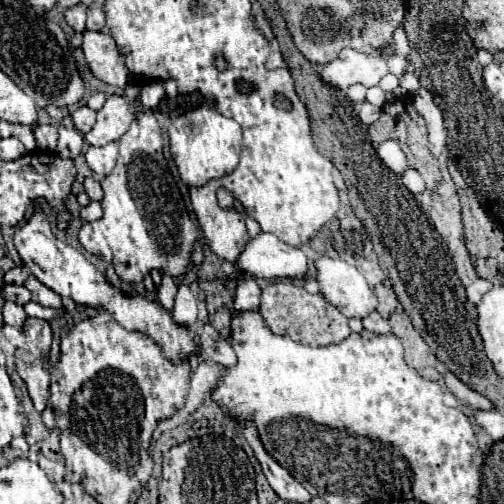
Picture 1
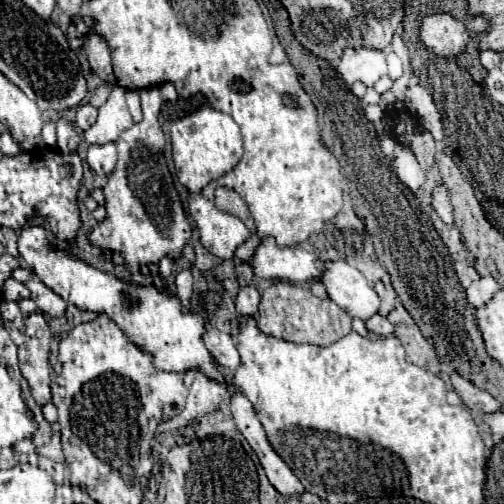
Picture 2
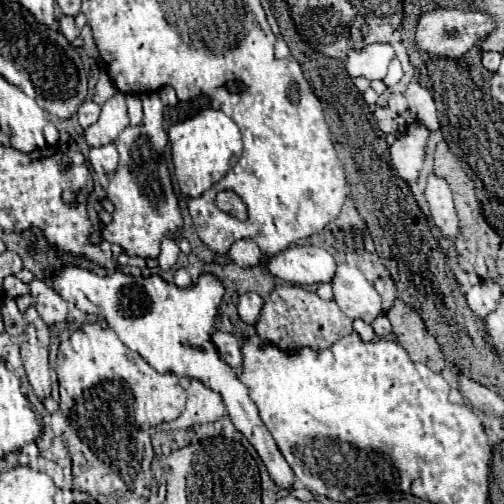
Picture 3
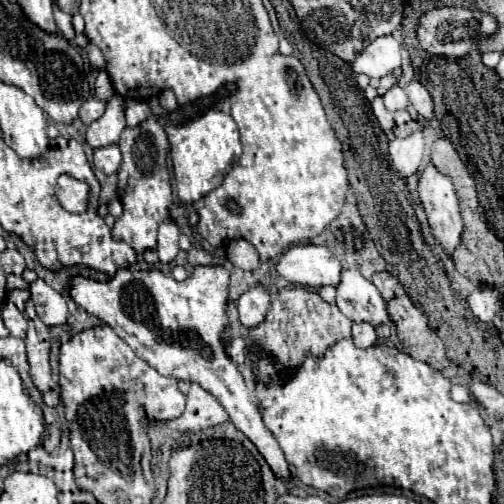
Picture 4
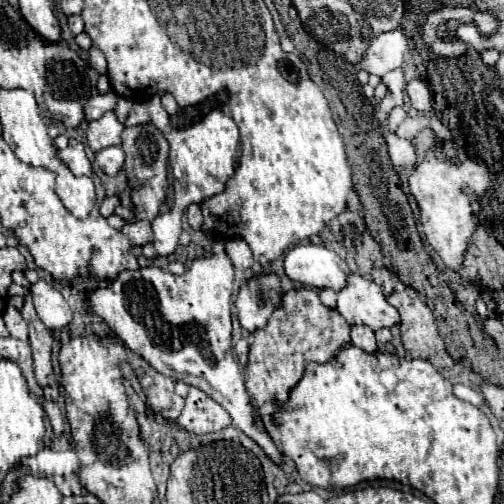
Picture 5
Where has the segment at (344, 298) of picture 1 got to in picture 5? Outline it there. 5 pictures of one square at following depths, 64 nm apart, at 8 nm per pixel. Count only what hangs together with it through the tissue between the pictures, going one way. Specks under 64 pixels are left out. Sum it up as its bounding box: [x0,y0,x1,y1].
[336,274,398,332]

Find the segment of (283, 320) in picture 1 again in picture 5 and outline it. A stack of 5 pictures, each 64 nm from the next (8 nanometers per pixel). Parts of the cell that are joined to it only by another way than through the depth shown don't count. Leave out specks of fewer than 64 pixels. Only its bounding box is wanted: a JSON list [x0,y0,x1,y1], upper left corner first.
[246,288,350,416]

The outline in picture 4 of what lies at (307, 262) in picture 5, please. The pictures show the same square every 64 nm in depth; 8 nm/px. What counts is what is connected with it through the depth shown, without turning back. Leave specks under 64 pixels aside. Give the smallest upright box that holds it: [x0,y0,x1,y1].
[276,244,342,286]

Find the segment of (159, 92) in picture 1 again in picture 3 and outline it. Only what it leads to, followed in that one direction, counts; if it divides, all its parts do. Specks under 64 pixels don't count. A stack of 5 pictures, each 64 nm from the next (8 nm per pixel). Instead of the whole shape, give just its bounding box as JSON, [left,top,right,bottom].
[100,92,184,258]

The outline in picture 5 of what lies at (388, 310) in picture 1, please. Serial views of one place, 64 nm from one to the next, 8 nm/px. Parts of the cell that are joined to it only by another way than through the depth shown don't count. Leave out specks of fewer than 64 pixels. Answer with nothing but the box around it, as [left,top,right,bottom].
[372,268,398,296]

